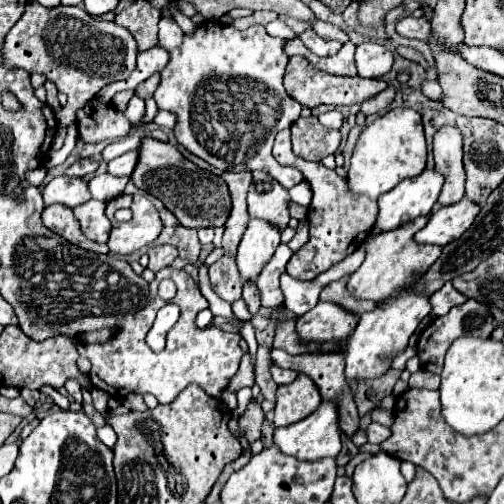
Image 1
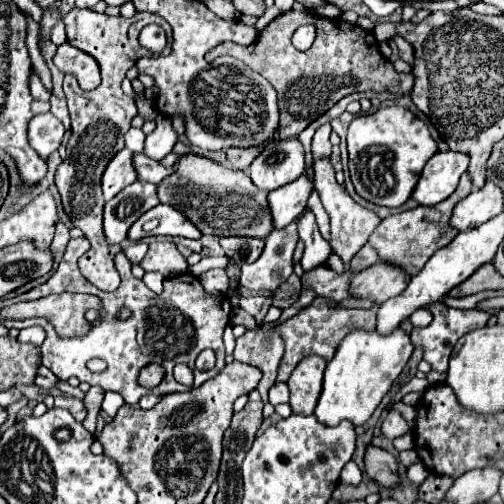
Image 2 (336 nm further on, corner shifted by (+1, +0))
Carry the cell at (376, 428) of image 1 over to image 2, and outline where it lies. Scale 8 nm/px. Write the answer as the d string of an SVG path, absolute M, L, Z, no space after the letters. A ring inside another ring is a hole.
M390 410L388 416L386 416L384 422L382 422L382 434L384 434L386 438L394 440L394 438L404 436L406 432L410 432L410 424L408 424L398 412Z

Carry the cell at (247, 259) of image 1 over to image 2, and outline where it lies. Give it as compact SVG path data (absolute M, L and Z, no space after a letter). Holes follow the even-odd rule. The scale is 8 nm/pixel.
M302 174L290 186L282 186L280 190L272 190L268 194L268 206L272 212L274 230L288 226L290 222L294 222L302 214L302 210L306 208L306 200L310 196L312 186L314 186L312 180L308 180L306 174Z

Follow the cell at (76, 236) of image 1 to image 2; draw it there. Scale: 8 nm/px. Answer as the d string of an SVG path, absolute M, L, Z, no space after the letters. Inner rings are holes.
M72 8L66 16L66 36L72 46L78 46L84 52L90 52L96 62L100 62L102 72L102 84L92 90L84 92L80 90L78 82L70 78L70 74L64 76L64 94L68 102L68 112L72 120L72 138L68 142L68 156L56 170L56 188L62 198L62 208L72 220L76 228L84 232L84 236L90 240L90 250L78 260L80 272L86 280L90 280L100 290L116 290L120 284L120 276L114 268L114 256L122 250L118 244L108 246L104 232L102 232L102 190L100 190L100 174L104 172L104 166L108 164L108 158L124 148L124 134L130 128L130 120L136 116L136 102L128 98L122 92L122 80L126 78L128 68L132 68L140 58L154 56L146 48L138 44L138 34L146 24L160 24L168 26L160 16L148 14L148 12L136 12L132 18L122 18L120 14L110 16L104 12L94 10L80 10Z

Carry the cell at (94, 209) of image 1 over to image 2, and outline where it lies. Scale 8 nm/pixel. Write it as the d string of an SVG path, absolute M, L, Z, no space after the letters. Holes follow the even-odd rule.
M140 182L126 186L110 202L104 204L104 234L108 244L120 244L126 238L128 228L146 210L160 204L156 196L156 184Z

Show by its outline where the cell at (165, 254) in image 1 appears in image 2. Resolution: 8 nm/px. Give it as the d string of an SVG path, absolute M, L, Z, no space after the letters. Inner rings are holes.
M154 242L150 244L144 260L140 266L146 272L160 272L164 278L172 278L178 274L188 272L186 258L178 252L176 244L172 242Z

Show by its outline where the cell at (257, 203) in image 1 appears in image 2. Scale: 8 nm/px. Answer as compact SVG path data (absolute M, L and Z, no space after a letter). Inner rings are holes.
M288 138L276 146L264 148L250 164L250 180L256 188L270 192L282 188L304 172L304 148L298 138Z

